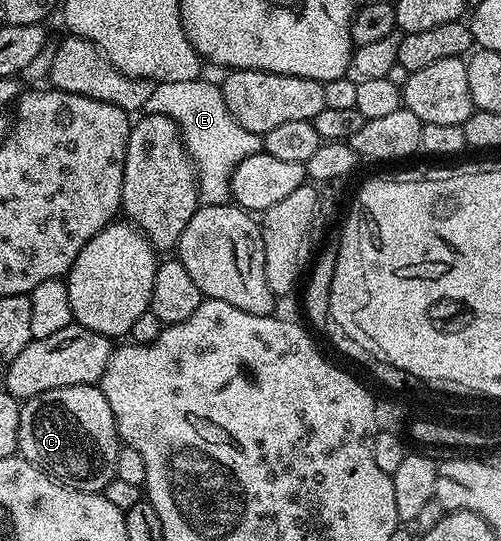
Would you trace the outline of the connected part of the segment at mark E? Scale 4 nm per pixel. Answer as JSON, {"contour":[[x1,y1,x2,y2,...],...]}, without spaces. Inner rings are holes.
{"contour":[[206,79,154,84,144,108,147,113,155,116,166,116,178,127,182,146,198,178,201,203,224,204,231,199,230,179,234,168,240,166,244,158,262,151,262,137,257,132,244,130,244,126,240,126,240,122,228,114,221,87,215,81,213,84]]}

